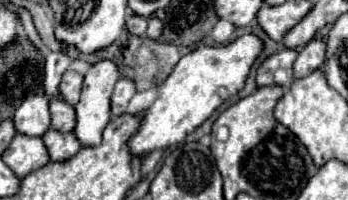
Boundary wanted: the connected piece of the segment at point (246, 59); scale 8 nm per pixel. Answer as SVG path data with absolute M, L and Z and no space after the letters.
M243 34L225 46L199 46L185 54L169 78L163 82L161 94L145 110L143 122L137 134L129 140L129 150L137 156L149 156L155 148L169 148L185 140L195 128L199 128L221 104L235 96L247 80L247 74L263 52L263 40L255 34Z

